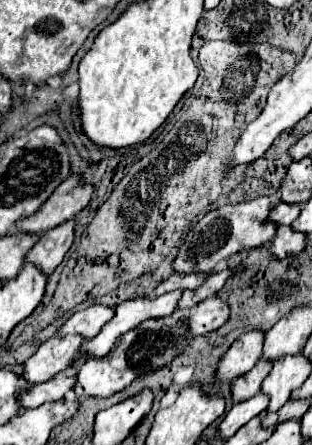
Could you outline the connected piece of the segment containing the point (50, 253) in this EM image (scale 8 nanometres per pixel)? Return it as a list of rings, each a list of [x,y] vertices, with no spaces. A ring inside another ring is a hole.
[[[67,220],[65,224],[47,230],[41,236],[41,240],[29,250],[25,262],[31,262],[37,268],[45,270],[45,274],[51,274],[63,262],[73,240],[75,240],[75,220]]]

